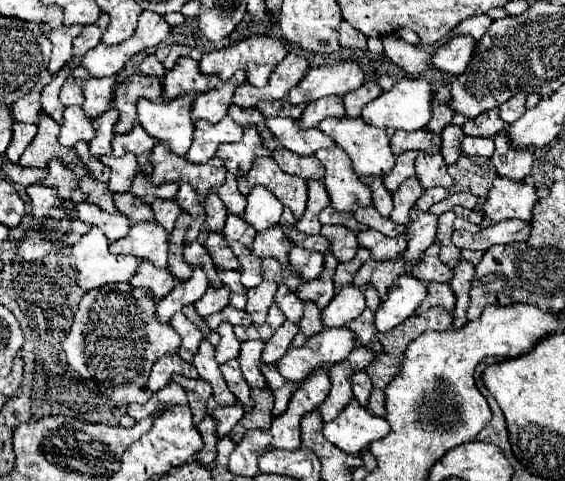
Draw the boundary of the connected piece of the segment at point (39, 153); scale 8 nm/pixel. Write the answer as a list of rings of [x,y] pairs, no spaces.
[[[41,113],[37,127],[39,127],[39,131],[37,131],[35,139],[29,143],[29,147],[25,149],[25,153],[21,155],[19,165],[45,169],[47,161],[59,159],[61,163],[65,163],[73,171],[73,177],[77,181],[81,181],[87,175],[87,169],[81,163],[81,159],[75,155],[73,149],[65,149],[59,145],[59,141],[57,141],[59,125],[53,123],[53,119],[49,119],[49,115]]]

